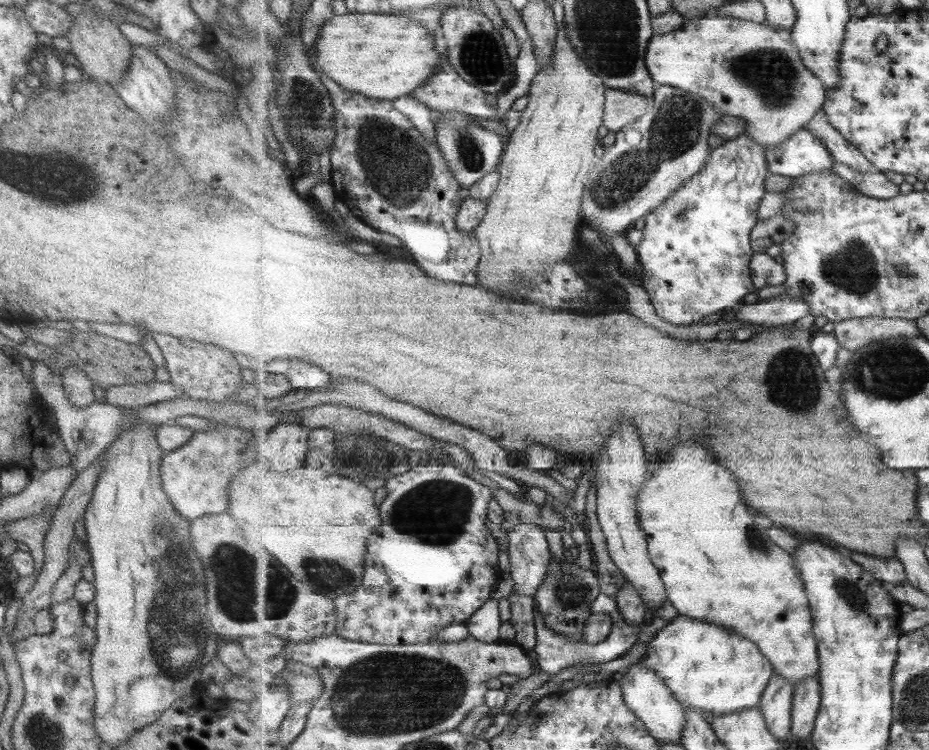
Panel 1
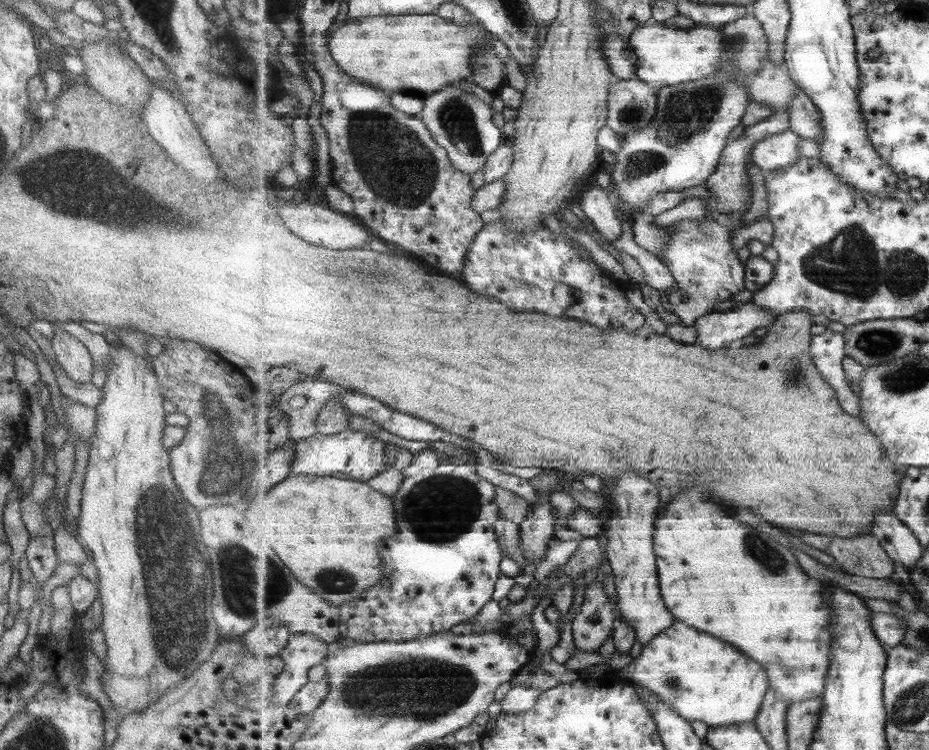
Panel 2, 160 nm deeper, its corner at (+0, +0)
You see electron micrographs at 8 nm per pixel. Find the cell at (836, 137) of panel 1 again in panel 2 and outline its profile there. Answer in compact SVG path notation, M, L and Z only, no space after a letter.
M799 90L795 100L790 103L788 108L792 132L800 138L810 138L818 142L823 136L823 116L820 115L817 105L809 99L809 96Z

